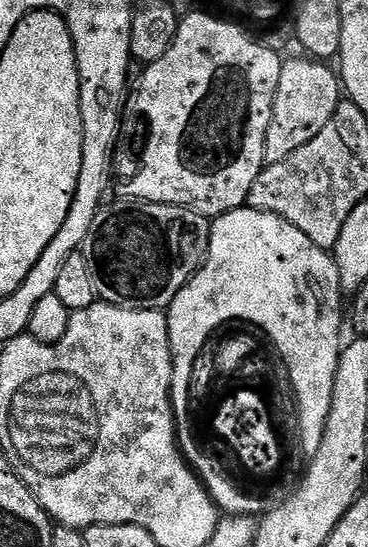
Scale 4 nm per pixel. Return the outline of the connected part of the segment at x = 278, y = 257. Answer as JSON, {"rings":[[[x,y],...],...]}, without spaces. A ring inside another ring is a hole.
{"rings":[[[249,207],[233,209],[213,218],[210,229],[210,246],[204,249],[204,260],[200,268],[190,278],[190,282],[178,292],[176,299],[168,306],[168,335],[170,350],[174,356],[172,371],[172,391],[170,398],[174,404],[174,422],[178,427],[178,443],[182,453],[194,467],[194,472],[202,478],[223,514],[254,514],[254,501],[246,501],[246,497],[238,497],[226,481],[218,474],[218,469],[211,467],[198,454],[192,435],[186,422],[186,381],[190,381],[190,365],[194,361],[194,353],[198,353],[198,345],[202,345],[202,337],[215,329],[218,321],[226,321],[226,317],[250,317],[253,321],[262,321],[270,333],[274,333],[274,341],[282,345],[282,353],[286,353],[286,361],[290,361],[290,369],[294,373],[294,385],[298,385],[298,394],[302,396],[302,426],[306,433],[306,450],[313,455],[320,451],[320,441],[324,439],[324,427],[328,423],[328,411],[332,411],[332,387],[336,383],[336,367],[342,354],[344,336],[342,337],[342,321],[344,325],[344,305],[342,300],[342,280],[340,271],[336,271],[333,256],[327,250],[316,247],[300,227],[292,227],[288,219],[280,219],[280,215],[272,215],[268,211],[256,211]]]}

